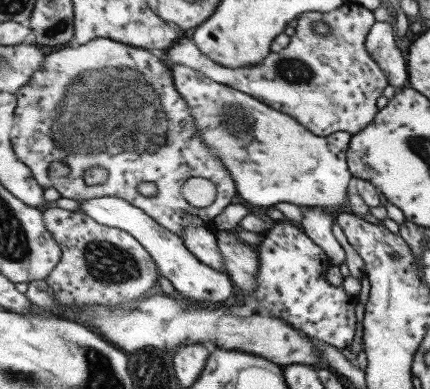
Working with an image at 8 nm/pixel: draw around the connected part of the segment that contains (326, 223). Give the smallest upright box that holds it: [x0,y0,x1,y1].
[299,206,344,265]

